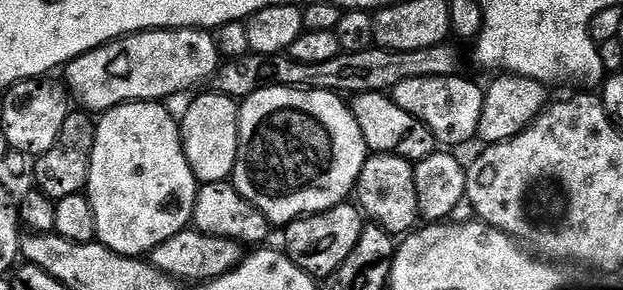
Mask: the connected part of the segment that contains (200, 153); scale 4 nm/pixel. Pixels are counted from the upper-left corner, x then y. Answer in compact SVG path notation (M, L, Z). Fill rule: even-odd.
M208 92L199 94L186 107L185 118L182 116L179 121L187 163L201 185L230 180L239 151L241 111L238 102L219 92Z

